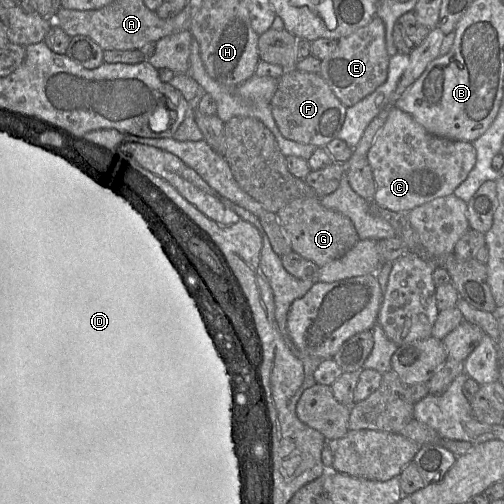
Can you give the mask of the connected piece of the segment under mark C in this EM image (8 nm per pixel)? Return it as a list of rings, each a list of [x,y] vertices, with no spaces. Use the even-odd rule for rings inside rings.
[[[392,107],[366,157],[376,185],[373,201],[394,212],[409,212],[434,199],[453,194],[473,169],[476,163],[476,150],[470,142],[450,140],[430,134],[411,115]]]

